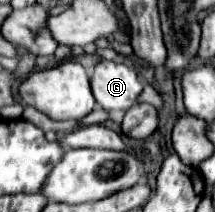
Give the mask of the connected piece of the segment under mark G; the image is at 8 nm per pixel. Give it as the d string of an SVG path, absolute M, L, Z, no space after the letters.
M100 61L92 73L92 93L106 111L128 111L142 93L138 73L116 61Z

